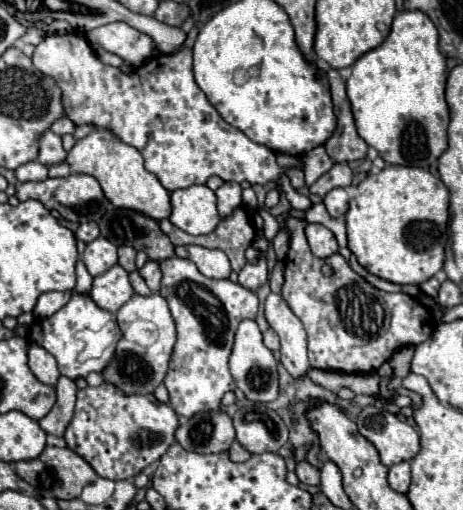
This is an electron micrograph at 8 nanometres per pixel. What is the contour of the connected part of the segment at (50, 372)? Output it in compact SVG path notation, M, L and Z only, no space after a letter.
M30 344L30 348L28 348L28 366L42 384L56 386L56 382L60 378L60 372L58 372L54 356L48 354L44 348L40 348L36 344Z

